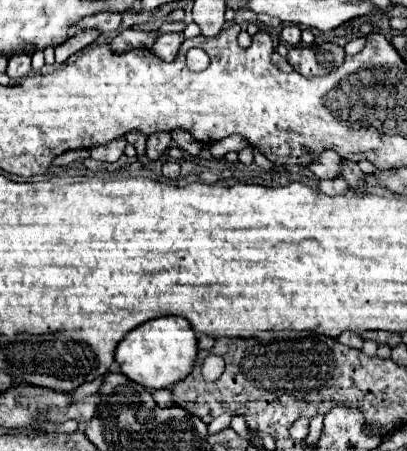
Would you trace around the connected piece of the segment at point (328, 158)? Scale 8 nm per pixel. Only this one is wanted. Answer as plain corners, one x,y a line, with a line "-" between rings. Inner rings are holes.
323,152
319,156
319,160
315,164
309,166
309,170
317,176
317,178
325,178
325,180
331,180
331,178
337,178
341,176
341,164
343,164
343,158
337,154
337,152

